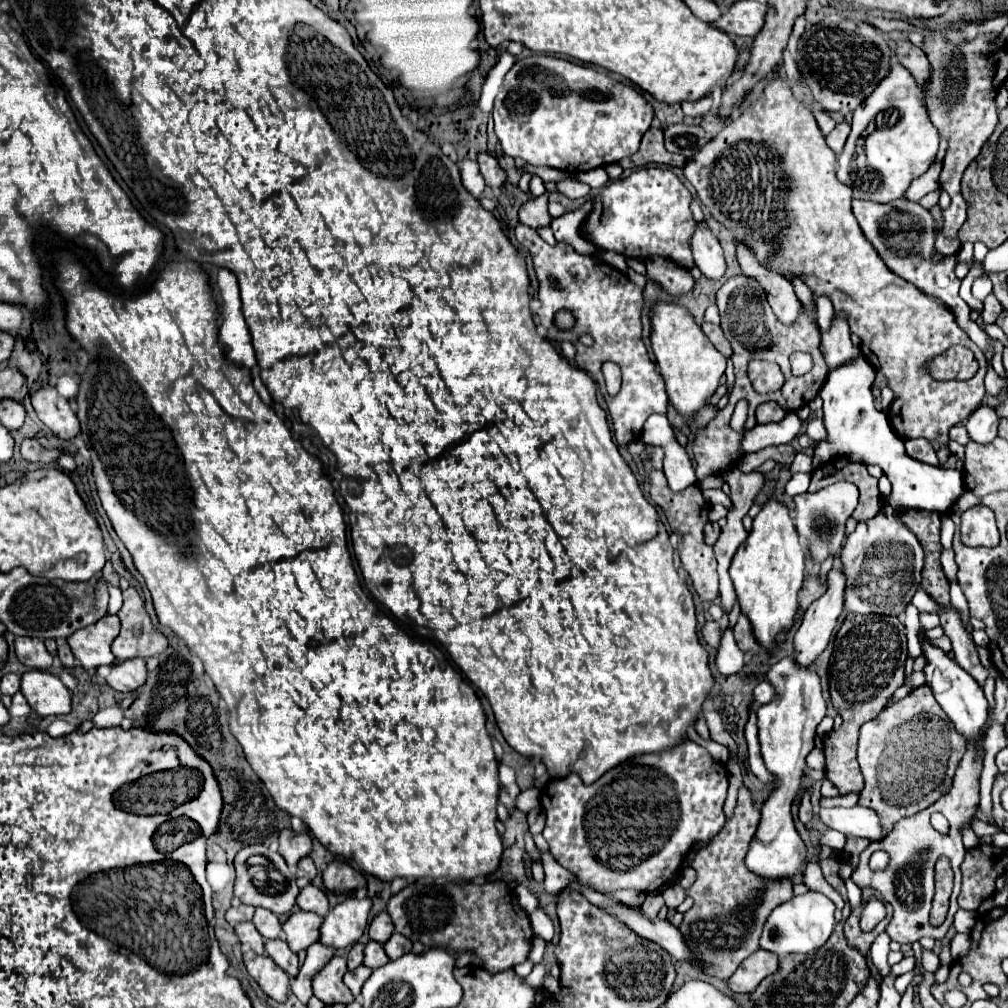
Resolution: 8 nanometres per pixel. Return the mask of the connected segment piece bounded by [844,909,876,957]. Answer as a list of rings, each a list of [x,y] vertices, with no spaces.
[[[854,909],[854,911],[850,913],[850,917],[846,919],[846,923],[844,923],[844,935],[846,935],[848,945],[854,947],[854,949],[858,949],[858,951],[862,951],[864,957],[868,955],[870,945],[872,945],[872,941],[876,939],[874,931],[870,931],[870,933],[860,931],[860,927],[858,927],[858,909]]]

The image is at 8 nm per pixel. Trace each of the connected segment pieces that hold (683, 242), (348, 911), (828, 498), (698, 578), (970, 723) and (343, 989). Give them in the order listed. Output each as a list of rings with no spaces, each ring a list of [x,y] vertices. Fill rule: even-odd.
[[[644,167],[624,179],[616,179],[592,199],[592,211],[584,219],[584,237],[594,245],[616,251],[626,257],[662,255],[690,269],[694,259],[690,255],[690,231],[694,231],[694,217],[690,211],[692,195],[684,183],[664,167]]]
[[[346,897],[324,917],[320,929],[320,943],[326,943],[336,949],[354,945],[364,933],[370,909],[372,909],[370,897],[364,899]]]
[[[834,483],[818,493],[796,495],[794,501],[796,501],[796,529],[802,547],[812,553],[816,563],[822,563],[828,555],[838,555],[846,539],[844,525],[858,503],[858,489],[852,483]]]
[[[650,471],[650,497],[656,505],[662,507],[668,523],[672,525],[672,531],[678,535],[678,539],[682,539],[682,541],[678,541],[676,549],[678,549],[684,571],[692,579],[694,591],[698,593],[698,597],[702,601],[712,603],[718,597],[718,571],[716,571],[714,551],[710,545],[704,543],[704,535],[702,535],[702,529],[708,521],[708,507],[710,507],[706,503],[706,499],[702,497],[702,491],[698,487],[694,487],[694,493],[686,493],[686,491],[674,493],[674,491],[670,491],[662,471]]]
[[[928,639],[924,641],[924,657],[926,657],[926,667],[924,667],[926,685],[932,689],[936,701],[940,703],[942,711],[950,717],[956,731],[962,733],[966,739],[974,739],[988,717],[988,701],[984,697],[982,687],[976,683],[976,679],[972,679],[966,671],[962,671],[958,663],[954,663],[942,649],[932,647]]]
[[[334,955],[322,971],[312,979],[312,991],[314,995],[326,1003],[352,1003],[354,997],[350,995],[350,989],[342,983],[342,977],[346,973],[346,959],[340,955]]]

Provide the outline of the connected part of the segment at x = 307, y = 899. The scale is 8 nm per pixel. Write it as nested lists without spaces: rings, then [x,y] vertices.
[[[306,885],[300,895],[298,895],[298,907],[304,909],[304,911],[314,911],[318,913],[320,917],[324,917],[328,911],[330,911],[330,903],[328,903],[328,897],[322,889],[318,889],[316,885]]]

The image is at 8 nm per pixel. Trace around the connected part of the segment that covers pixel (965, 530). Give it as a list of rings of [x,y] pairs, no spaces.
[[[972,507],[966,513],[962,513],[960,531],[962,543],[970,547],[994,547],[992,541],[998,541],[996,521],[988,507]]]

